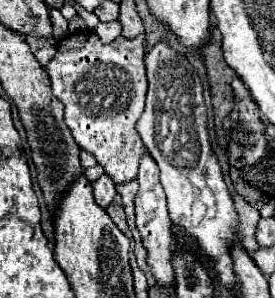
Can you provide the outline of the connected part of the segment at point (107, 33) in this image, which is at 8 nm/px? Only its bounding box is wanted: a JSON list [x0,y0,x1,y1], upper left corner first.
[95,20,121,42]

